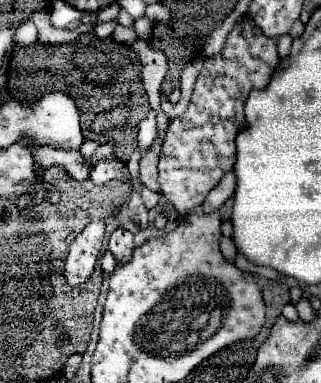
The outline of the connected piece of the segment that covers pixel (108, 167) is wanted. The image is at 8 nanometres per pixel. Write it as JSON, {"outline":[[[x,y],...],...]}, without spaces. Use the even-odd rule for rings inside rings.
{"outline":[[[108,155],[104,157],[102,161],[98,161],[98,165],[92,169],[92,175],[90,179],[98,185],[106,183],[106,181],[112,181],[112,179],[130,179],[128,175],[128,169],[124,163],[120,163],[116,159],[116,155]]]}

